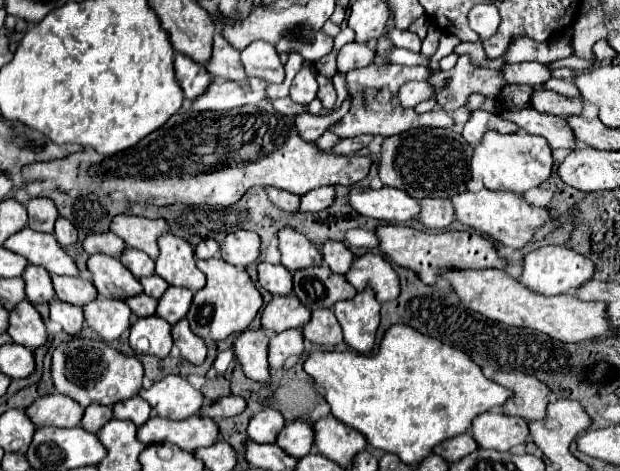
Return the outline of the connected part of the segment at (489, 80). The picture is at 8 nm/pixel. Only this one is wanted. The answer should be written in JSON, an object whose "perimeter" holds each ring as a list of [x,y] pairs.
{"perimeter":[[[459,56],[457,64],[449,72],[439,72],[429,78],[429,84],[435,88],[435,100],[443,110],[457,110],[467,102],[467,96],[479,92],[487,98],[495,98],[497,92],[505,86],[501,72],[479,68],[469,62],[467,56]]]}

